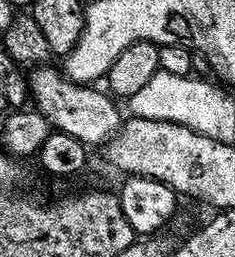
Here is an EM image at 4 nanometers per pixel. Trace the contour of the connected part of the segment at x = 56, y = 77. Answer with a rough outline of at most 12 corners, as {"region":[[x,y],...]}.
{"region":[[61,70],[33,75],[35,108],[53,130],[103,146],[117,102]]}

